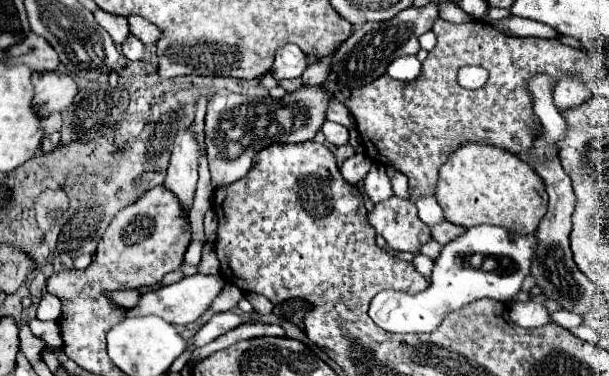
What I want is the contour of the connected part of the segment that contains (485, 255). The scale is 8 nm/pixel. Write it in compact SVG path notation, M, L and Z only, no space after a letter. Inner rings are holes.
M474 226L442 248L432 270L432 284L420 294L407 295L394 290L380 292L370 303L370 318L390 332L432 332L446 314L478 298L494 298L510 302L520 292L522 280L530 272L530 262L536 248L536 236L512 236L500 226ZM478 256L478 266L472 266ZM474 258L474 260L472 260ZM496 260L496 268L488 266Z

